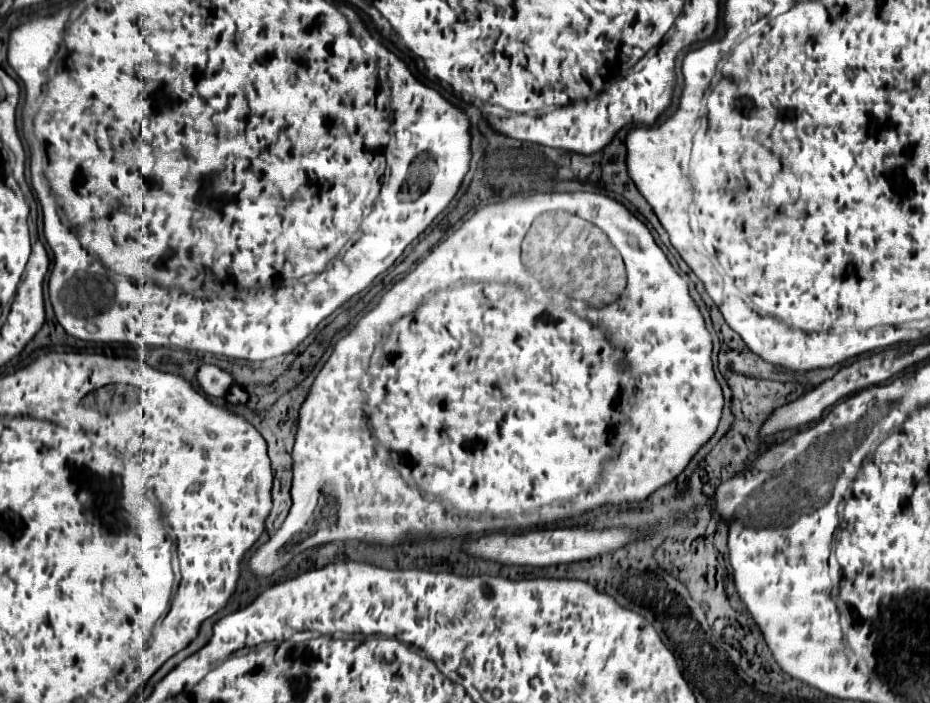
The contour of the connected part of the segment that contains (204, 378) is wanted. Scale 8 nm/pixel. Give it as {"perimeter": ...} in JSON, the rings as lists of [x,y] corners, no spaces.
{"perimeter":[[[202,365],[198,371],[198,383],[202,391],[210,397],[224,397],[234,383],[232,375],[216,365]]]}

